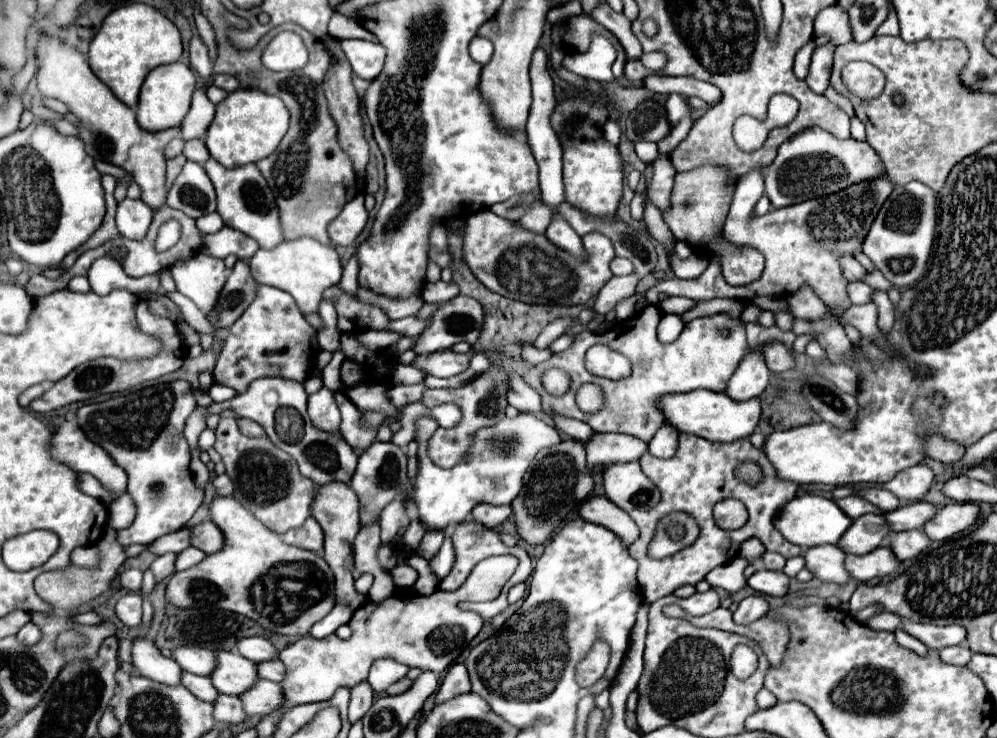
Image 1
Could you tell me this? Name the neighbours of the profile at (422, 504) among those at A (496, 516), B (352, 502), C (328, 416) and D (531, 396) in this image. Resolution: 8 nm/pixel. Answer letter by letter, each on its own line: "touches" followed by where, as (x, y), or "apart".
A: touches (487, 503)
B: apart
C: apart
D: touches (530, 413)

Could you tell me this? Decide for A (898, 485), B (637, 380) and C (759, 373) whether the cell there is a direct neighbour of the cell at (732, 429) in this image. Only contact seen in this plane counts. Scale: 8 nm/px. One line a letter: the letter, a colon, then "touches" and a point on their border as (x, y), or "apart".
A: apart
B: touches (681, 392)
C: touches (739, 401)

